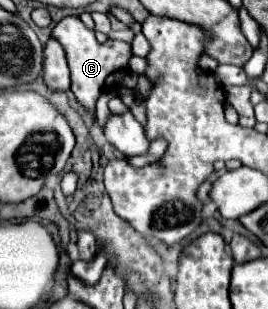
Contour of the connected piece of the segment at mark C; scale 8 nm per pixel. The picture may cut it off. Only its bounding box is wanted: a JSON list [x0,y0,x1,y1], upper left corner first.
[51,17,133,113]

